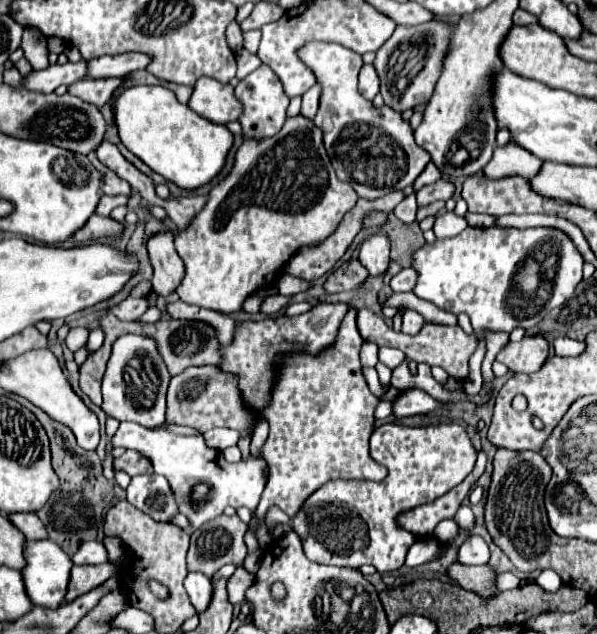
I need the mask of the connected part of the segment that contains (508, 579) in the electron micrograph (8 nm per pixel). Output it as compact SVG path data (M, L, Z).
M498 573L494 583L496 583L496 589L498 589L498 591L506 591L506 589L518 587L522 581L520 581L514 573Z

